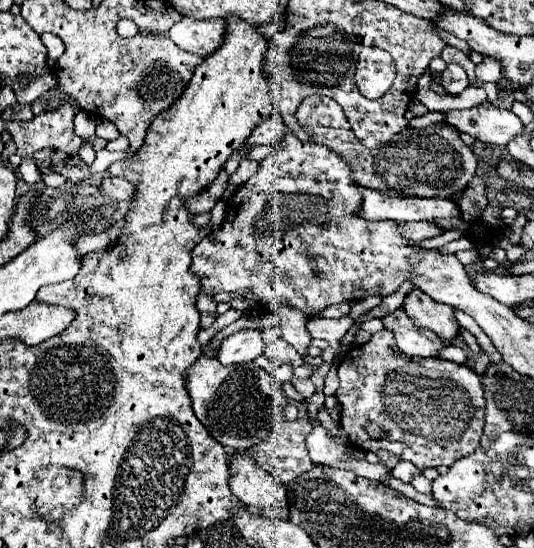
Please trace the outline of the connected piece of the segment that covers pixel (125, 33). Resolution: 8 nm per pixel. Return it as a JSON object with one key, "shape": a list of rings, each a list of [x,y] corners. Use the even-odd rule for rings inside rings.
{"shape":[[[122,19],[119,21],[117,24],[117,32],[121,35],[121,37],[132,37],[137,35],[137,33],[145,33],[145,35],[149,35],[147,31],[139,31],[136,24],[129,19]]]}

